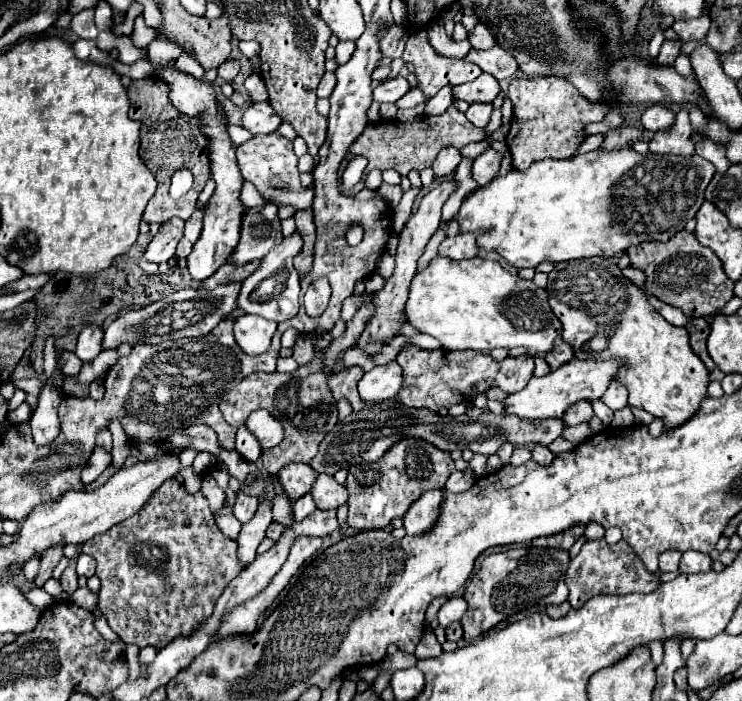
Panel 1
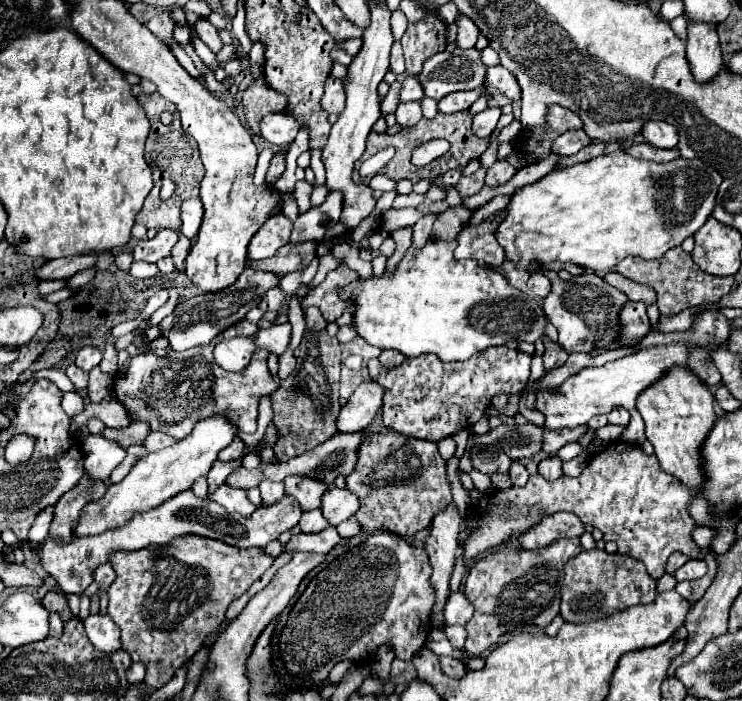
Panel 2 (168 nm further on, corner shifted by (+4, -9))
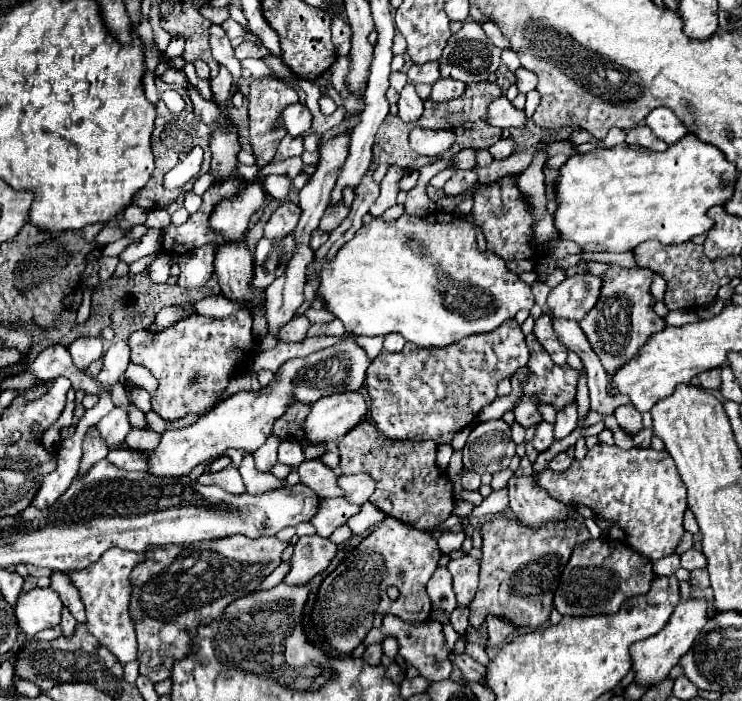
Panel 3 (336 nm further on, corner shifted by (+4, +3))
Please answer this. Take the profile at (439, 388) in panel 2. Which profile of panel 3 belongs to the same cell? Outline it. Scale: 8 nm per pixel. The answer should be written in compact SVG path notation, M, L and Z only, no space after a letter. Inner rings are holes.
M514 318L506 320L494 332L466 336L446 348L420 348L406 344L402 352L382 350L370 364L366 374L366 394L370 396L370 418L386 440L434 440L436 444L450 444L454 434L466 428L478 412L496 398L500 380L510 378L518 368L526 366L528 348L524 334Z

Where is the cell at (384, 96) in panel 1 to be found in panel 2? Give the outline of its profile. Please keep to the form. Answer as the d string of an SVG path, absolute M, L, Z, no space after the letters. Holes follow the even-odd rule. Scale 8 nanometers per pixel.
M408 76L408 78L402 82L400 102L410 102L410 100L422 100L422 86L418 84L416 76Z

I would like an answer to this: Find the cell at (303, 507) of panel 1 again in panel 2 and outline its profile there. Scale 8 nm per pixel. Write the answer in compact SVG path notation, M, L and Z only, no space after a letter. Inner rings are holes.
M310 510L310 512L304 512L302 518L300 518L300 528L302 532L310 534L310 532L320 532L322 528L326 528L328 522L324 520L322 512L320 510Z

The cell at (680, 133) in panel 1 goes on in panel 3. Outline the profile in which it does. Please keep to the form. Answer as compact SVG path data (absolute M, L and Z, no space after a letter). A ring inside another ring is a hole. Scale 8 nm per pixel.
M640 124L640 126L634 126L626 132L626 142L628 144L638 144L642 148L648 148L648 150L664 150L668 144L662 142L648 126Z

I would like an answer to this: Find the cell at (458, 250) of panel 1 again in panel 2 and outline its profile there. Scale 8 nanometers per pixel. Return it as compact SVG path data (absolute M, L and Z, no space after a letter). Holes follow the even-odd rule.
M498 216L482 222L480 226L466 226L456 238L458 246L454 250L454 258L500 266L506 258L504 258L502 246L494 238L496 226L498 226Z

